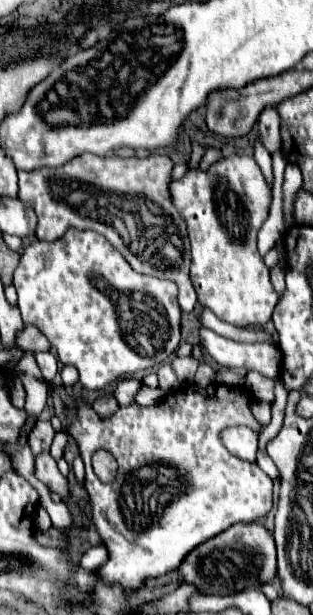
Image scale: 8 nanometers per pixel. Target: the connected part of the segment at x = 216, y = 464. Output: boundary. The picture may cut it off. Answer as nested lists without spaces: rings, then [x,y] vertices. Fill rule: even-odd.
[[[210,385],[206,391],[188,387],[180,393],[168,395],[156,407],[140,407],[132,403],[120,407],[118,413],[112,415],[108,421],[102,421],[94,413],[92,405],[84,401],[84,397],[78,397],[78,403],[74,407],[66,405],[66,431],[76,439],[80,457],[86,465],[84,487],[92,505],[92,523],[104,547],[108,549],[108,561],[96,569],[98,579],[102,579],[104,585],[118,583],[124,589],[138,591],[146,585],[148,579],[158,579],[178,569],[184,557],[200,543],[226,531],[234,523],[250,523],[270,511],[270,477],[262,475],[262,469],[258,465],[234,457],[220,441],[220,433],[230,425],[254,427],[254,417],[250,413],[250,395],[240,393],[238,389],[230,389],[224,395],[230,397],[230,401],[226,401],[218,399],[218,389],[218,385]],[[98,449],[110,451],[118,461],[118,475],[110,485],[100,483],[92,471],[90,457]]]

